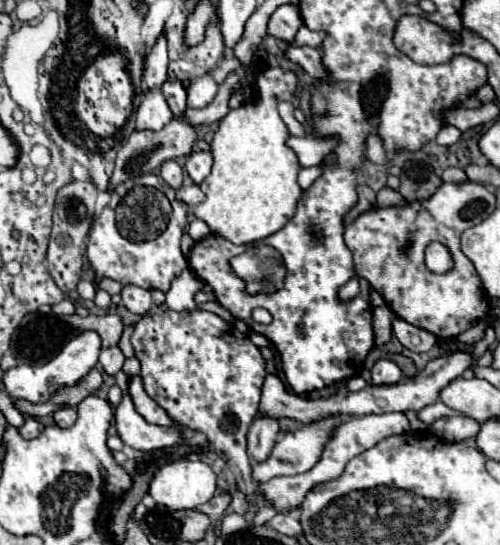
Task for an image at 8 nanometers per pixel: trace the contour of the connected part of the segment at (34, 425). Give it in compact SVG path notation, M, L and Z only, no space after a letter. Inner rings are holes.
M27 417L24 425L18 430L25 439L33 439L40 435L42 429L44 429L44 425L42 425L36 418Z

